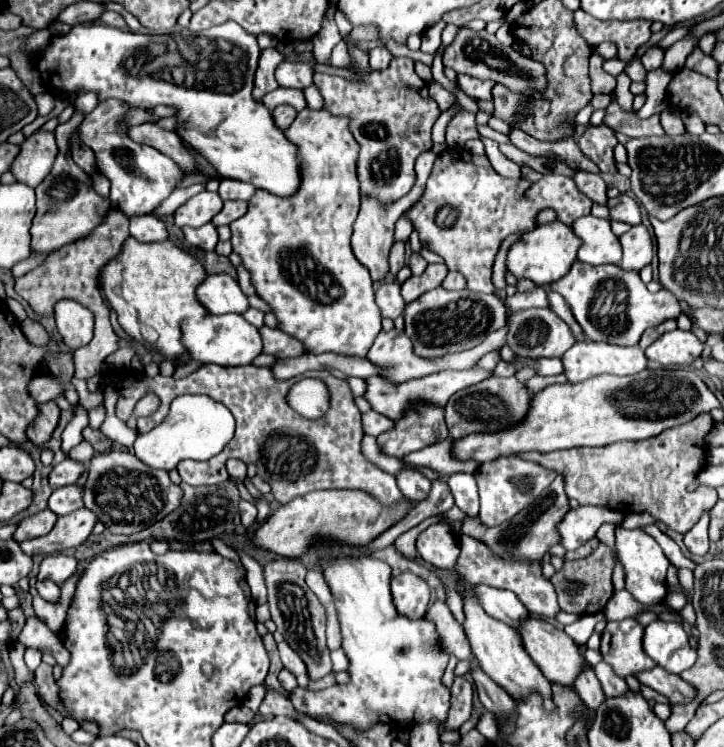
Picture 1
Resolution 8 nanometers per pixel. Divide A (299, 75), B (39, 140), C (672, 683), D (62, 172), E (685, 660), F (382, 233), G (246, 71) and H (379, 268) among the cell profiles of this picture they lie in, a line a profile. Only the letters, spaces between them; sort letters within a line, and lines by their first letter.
A
B
C
D
E
F H
G

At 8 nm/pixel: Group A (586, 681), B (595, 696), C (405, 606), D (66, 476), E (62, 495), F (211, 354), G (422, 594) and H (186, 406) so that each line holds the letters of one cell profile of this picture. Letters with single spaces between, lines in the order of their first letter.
A B
C G
D
E
F
H

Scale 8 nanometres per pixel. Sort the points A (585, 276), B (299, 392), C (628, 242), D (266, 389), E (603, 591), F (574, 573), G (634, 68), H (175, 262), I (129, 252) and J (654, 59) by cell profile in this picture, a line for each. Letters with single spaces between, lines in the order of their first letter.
A
B
C
D
E F
G
H I
J

